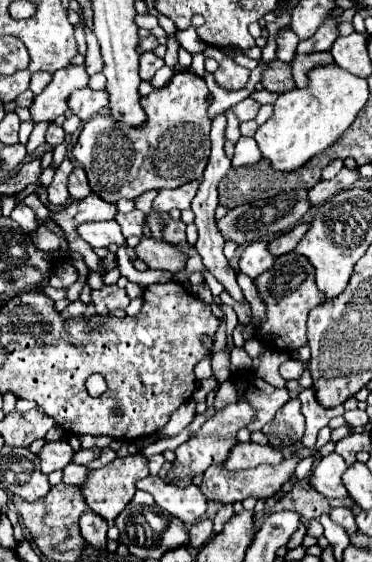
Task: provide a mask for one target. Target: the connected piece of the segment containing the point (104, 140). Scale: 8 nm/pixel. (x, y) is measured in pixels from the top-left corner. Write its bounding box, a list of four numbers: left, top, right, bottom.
[72,70,212,204]

